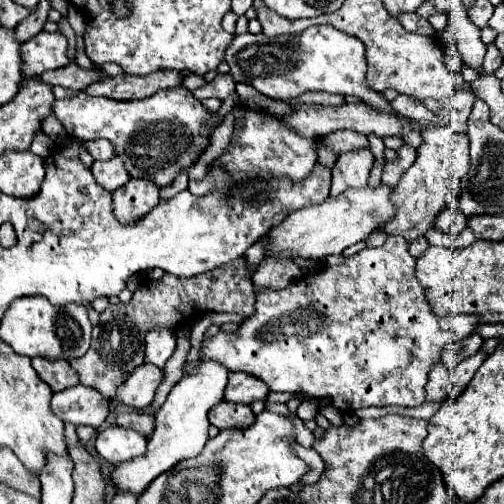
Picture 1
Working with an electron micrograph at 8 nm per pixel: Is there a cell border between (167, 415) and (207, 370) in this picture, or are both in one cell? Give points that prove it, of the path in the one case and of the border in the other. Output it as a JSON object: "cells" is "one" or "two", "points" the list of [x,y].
{"cells":"one","points":[[201,389]]}

